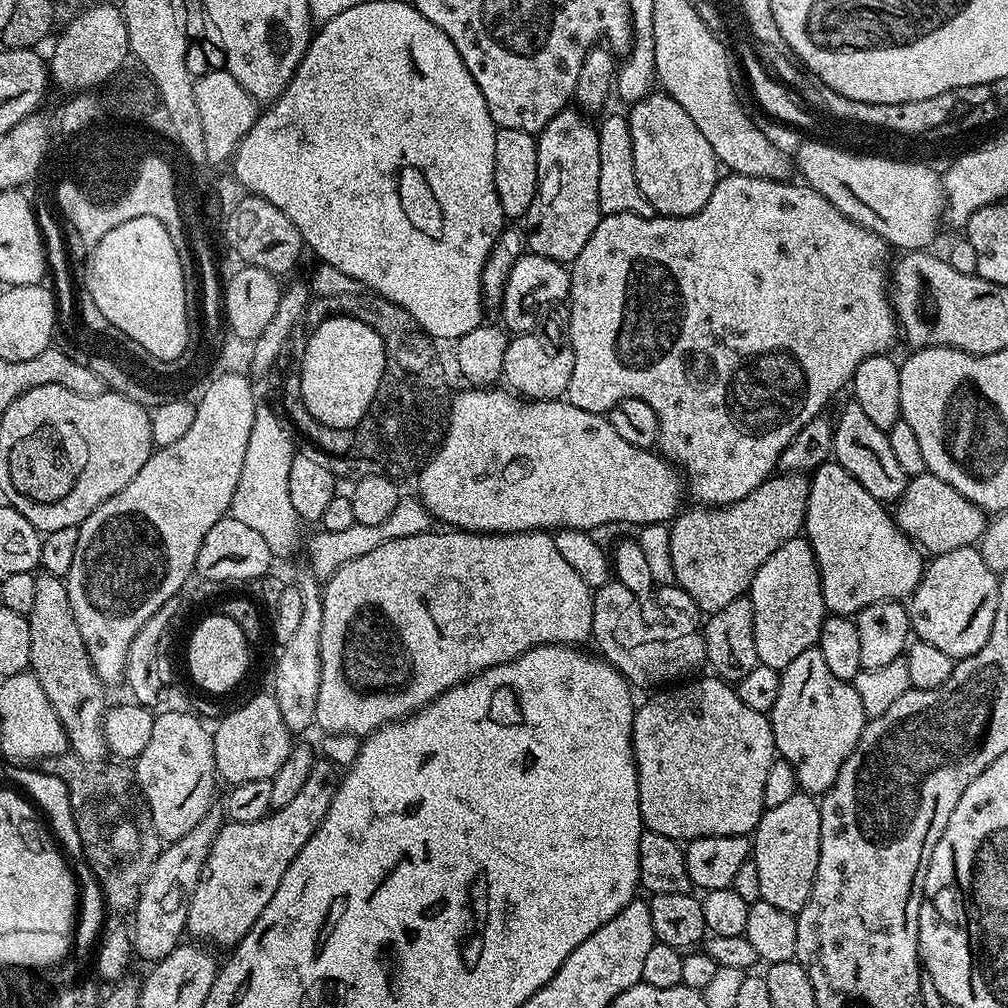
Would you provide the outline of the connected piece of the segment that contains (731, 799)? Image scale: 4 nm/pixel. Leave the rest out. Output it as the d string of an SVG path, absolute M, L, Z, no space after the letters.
M708 674L705 680L693 679L667 690L657 691L644 705L635 709L632 718L632 758L636 762L636 785L640 791L640 819L643 827L649 832L657 832L677 842L697 840L699 836L748 836L755 833L756 823L764 815L764 791L766 790L766 774L770 774L770 766L777 760L776 739L772 733L771 719L758 710L750 710L742 698L738 698L735 687L729 681Z

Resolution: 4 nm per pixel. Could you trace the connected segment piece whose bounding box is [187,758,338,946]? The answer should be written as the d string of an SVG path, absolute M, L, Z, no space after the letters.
M317 759L302 791L285 808L269 812L258 822L225 823L208 849L204 874L190 902L187 931L201 936L196 937L201 941L239 944L274 898L290 862L294 862L302 846L306 846L314 830L318 830L322 818L326 818L337 783L337 769L327 759Z

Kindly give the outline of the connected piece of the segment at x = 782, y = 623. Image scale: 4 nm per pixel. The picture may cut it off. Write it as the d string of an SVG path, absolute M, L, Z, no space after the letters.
M807 539L787 540L758 566L758 574L752 579L750 599L754 610L754 646L760 663L783 670L802 654L802 650L817 647L826 609L820 568Z

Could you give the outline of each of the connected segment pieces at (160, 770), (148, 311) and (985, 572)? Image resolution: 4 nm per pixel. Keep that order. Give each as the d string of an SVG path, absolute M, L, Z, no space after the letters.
M163 712L156 716L154 730L150 733L150 742L146 750L142 750L142 754L136 757L134 771L136 782L146 798L161 841L171 842L190 834L190 830L194 830L194 826L198 826L198 822L202 822L202 818L213 807L212 795L216 792L218 777L214 762L212 732L204 729L203 722L188 712Z
M140 217L130 218L126 222L122 222L122 226L114 226L107 229L103 233L104 237L96 244L96 249L92 252L92 257L88 260L88 283L86 283L86 289L91 297L94 298L94 303L102 310L103 316L106 321L117 327L123 334L128 335L134 342L138 342L139 345L144 346L150 354L154 354L157 358L163 360L173 360L178 358L178 354L182 354L190 347L190 340L188 340L188 292L184 289L184 264L180 261L180 254L182 258L182 252L176 249L176 244L172 241L173 233L166 226L162 226L161 222L158 222L156 218Z
M976 546L942 552L933 560L936 561L925 567L924 576L907 605L911 631L953 658L978 654L986 646L986 638L990 638L994 626L994 614L998 614L999 575L982 562Z

